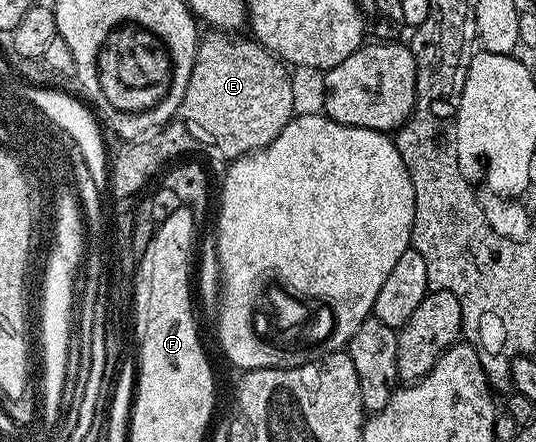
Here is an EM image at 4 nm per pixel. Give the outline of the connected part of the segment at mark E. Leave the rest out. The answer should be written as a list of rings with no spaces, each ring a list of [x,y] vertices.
[[[220,28],[208,33],[212,34],[205,38],[203,35],[197,41],[190,80],[180,101],[179,113],[201,143],[209,142],[218,153],[225,154],[228,160],[235,160],[251,154],[261,146],[268,146],[274,136],[278,136],[278,132],[282,132],[282,128],[286,128],[286,124],[293,118],[292,75],[285,63],[251,37],[239,38],[236,35],[239,33],[225,32]]]

